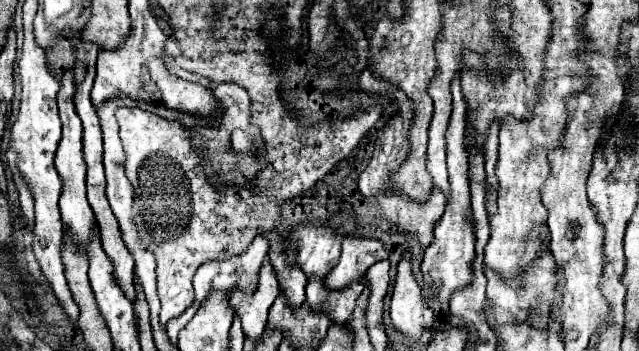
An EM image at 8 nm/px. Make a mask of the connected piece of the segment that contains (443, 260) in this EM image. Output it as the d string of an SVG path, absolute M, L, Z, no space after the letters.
M456 76L452 82L452 98L454 98L454 110L450 118L450 126L446 132L446 144L448 144L448 174L450 174L450 188L452 196L446 204L446 212L440 218L440 222L434 228L434 242L424 250L424 260L420 264L424 282L434 288L436 300L442 306L442 314L448 314L450 296L472 284L472 260L474 260L474 232L470 224L466 222L466 214L470 212L470 188L468 188L468 152L464 150L464 124L466 124L466 106L460 92L460 78Z

